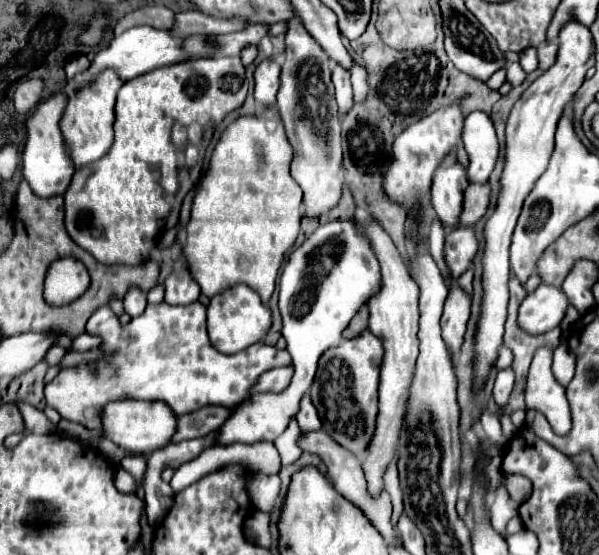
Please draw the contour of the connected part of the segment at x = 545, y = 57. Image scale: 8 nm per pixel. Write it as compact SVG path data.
M550 42L550 44L542 44L540 48L538 48L538 70L548 70L552 64L554 64L554 60L556 60L556 52L558 52L558 44L556 42Z

